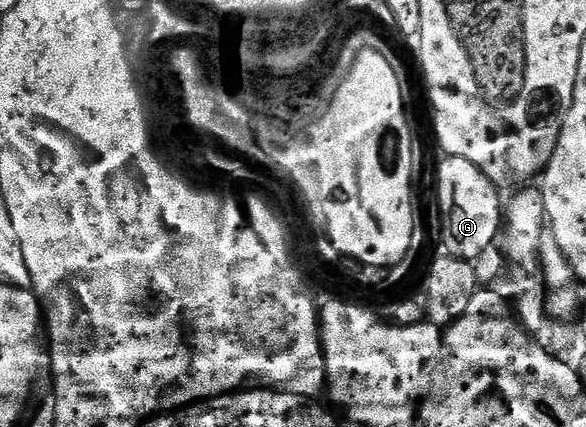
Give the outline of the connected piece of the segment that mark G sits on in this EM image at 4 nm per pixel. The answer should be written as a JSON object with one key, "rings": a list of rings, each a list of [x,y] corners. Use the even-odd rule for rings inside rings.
{"rings":[[[443,156],[441,160],[438,165],[438,209],[442,212],[442,241],[446,244],[444,249],[454,257],[475,262],[484,247],[499,240],[500,230],[504,225],[504,201],[498,198],[498,186],[486,178],[480,167],[472,167],[468,159]]]}

